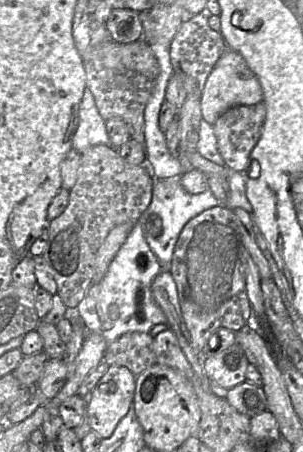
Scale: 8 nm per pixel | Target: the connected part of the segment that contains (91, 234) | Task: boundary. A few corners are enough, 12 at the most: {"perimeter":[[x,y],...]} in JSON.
{"perimeter":[[118,150],[80,154],[42,255],[73,310],[109,232],[135,224],[154,179]]}

